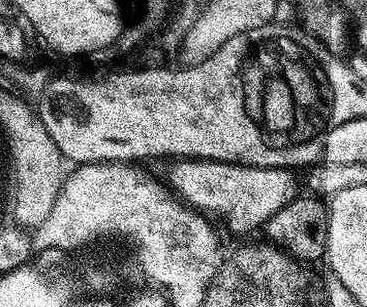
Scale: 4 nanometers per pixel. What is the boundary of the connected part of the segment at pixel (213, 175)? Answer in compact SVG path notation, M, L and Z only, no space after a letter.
M179 159L172 163L175 164L167 171L170 190L188 208L204 216L216 215L235 235L266 228L269 217L277 209L285 209L297 195L291 176L294 174L286 167L246 167L240 163L218 163L215 159Z

